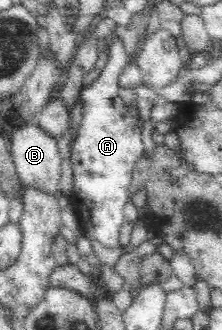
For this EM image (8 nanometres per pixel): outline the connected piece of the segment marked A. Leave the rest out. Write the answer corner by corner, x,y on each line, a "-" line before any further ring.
112,26
108,34
108,60
100,76
82,88
77,101
82,106
82,120
70,150
72,163
72,193
70,203
81,229
106,248
119,246
119,228
124,224
124,206
130,201
128,190
134,167
144,156
142,127
136,125
134,115
126,109
118,94
118,76
128,64
125,43

